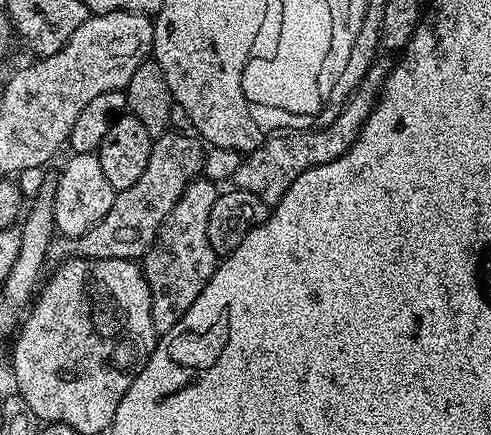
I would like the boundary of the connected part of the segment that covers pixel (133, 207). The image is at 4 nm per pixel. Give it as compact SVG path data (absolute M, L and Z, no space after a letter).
M169 129L155 136L150 161L142 169L142 177L130 189L116 192L117 203L88 230L88 259L143 260L152 248L160 226L170 217L170 209L178 205L182 193L193 179L201 178L204 169L205 144L195 134Z

